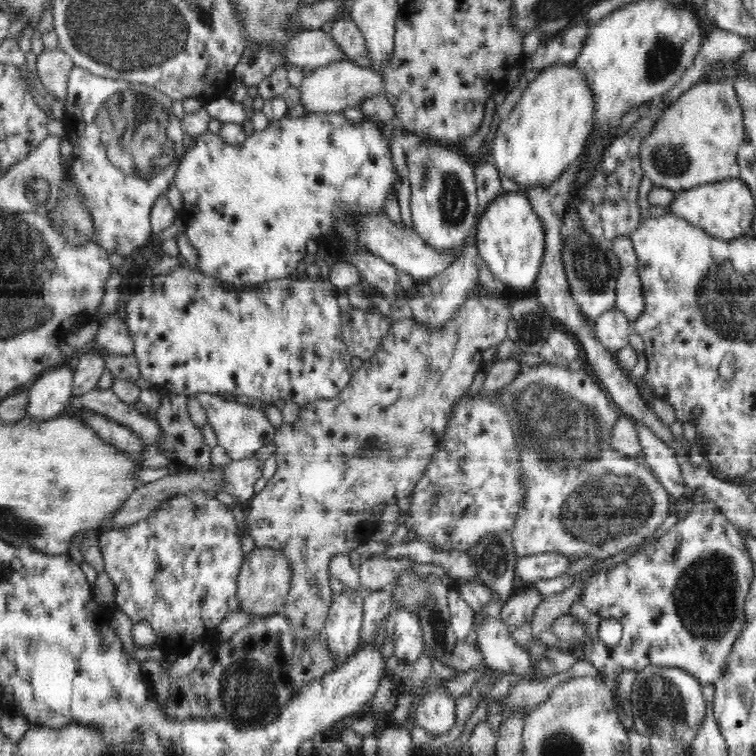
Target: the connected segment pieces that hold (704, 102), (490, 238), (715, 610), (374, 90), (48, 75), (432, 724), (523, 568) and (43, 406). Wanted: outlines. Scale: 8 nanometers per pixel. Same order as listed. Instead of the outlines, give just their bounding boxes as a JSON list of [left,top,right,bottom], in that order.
[[638,79,744,192],[475,192,545,292],[570,499,754,692],[299,59,384,113],[36,48,74,101],[411,687,456,735],[516,552,569,584],[25,366,74,421]]

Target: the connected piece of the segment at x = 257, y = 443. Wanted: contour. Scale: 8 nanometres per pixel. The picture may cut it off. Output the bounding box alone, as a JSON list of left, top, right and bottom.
[197,392,277,460]

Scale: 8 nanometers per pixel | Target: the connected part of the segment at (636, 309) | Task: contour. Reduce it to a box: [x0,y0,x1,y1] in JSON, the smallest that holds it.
[616,266,645,334]

